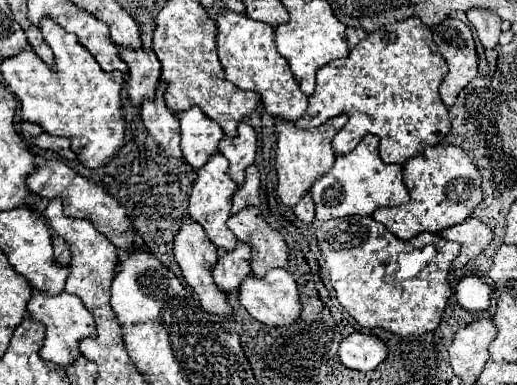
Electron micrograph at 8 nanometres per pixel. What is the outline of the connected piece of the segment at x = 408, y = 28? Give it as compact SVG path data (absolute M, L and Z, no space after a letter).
M412 16L396 24L386 24L380 30L368 34L350 56L344 60L334 60L316 72L316 90L310 96L306 116L296 120L298 128L316 128L322 126L328 118L338 114L348 114L346 128L334 136L334 152L348 154L358 146L366 134L380 136L380 156L386 164L404 164L408 158L422 154L428 146L438 144L450 132L448 108L440 100L438 86L446 76L448 64L442 58L438 46L432 40L432 32L420 18Z

